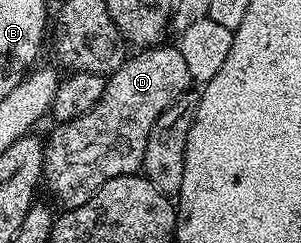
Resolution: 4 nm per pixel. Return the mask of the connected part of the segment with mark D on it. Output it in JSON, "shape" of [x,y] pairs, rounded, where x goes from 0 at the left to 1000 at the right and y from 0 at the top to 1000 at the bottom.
{"shape":[[[535,181],[515,198],[478,198],[452,226],[415,235],[405,280],[355,309],[339,379],[339,412],[286,461],[286,477],[259,477],[229,502],[196,506],[163,568],[146,584],[143,761],[203,831],[203,852],[236,856],[286,840],[352,741],[379,741],[379,724],[449,716],[475,687],[485,642],[485,576],[498,576],[498,527],[512,527],[512,494],[538,477],[538,461],[585,403],[628,383],[641,350],[631,292],[618,284],[618,243],[581,185]]]}

